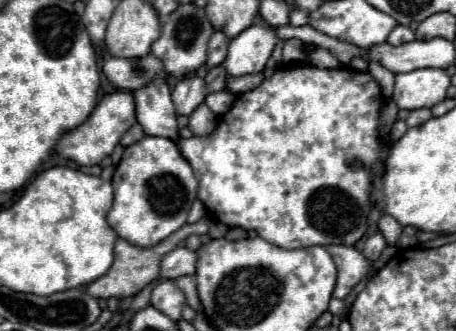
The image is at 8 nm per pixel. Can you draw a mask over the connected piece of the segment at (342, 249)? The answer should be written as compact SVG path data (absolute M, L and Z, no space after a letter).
M328 245L326 249L338 267L338 281L332 295L344 299L364 277L372 273L372 263L368 263L368 259L364 259L364 253L356 247Z

